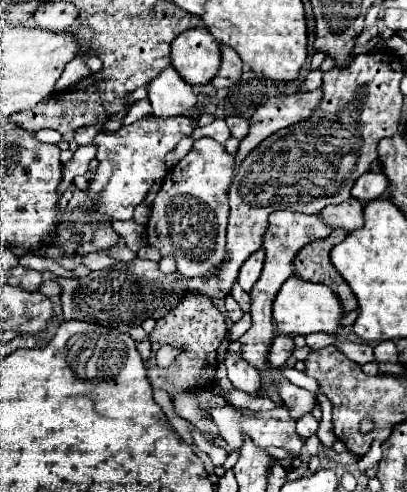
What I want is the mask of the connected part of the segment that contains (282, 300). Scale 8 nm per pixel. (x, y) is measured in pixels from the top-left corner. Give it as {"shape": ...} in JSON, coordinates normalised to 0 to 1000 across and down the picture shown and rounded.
{"shape":[[[713,563],[673,608],[673,657],[698,681],[762,681],[762,677],[811,677],[826,681],[845,644],[840,616],[830,600],[786,575],[762,575],[737,563]]]}

